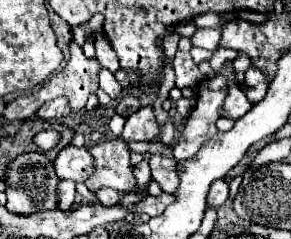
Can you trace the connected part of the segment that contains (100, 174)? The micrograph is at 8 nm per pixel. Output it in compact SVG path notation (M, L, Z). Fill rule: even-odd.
M122 137L96 143L88 147L94 157L94 171L84 181L90 191L98 191L104 187L116 189L120 195L128 195L136 187L136 179L132 177L130 167L130 149Z

